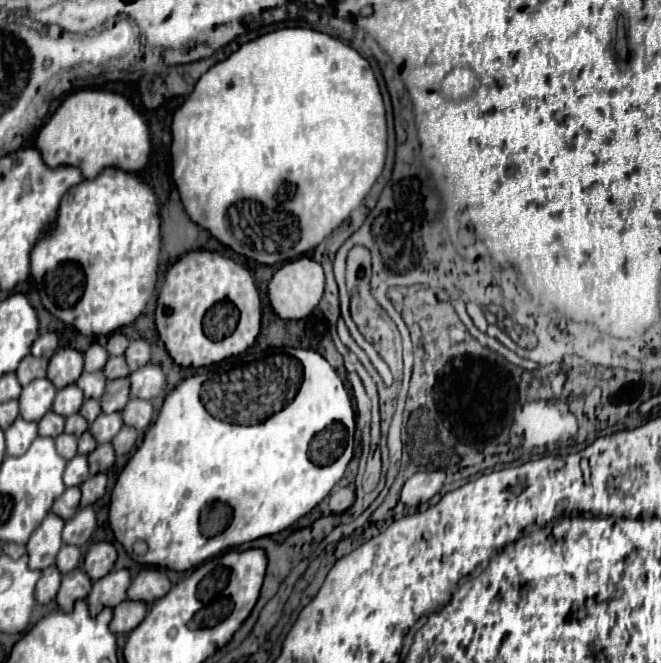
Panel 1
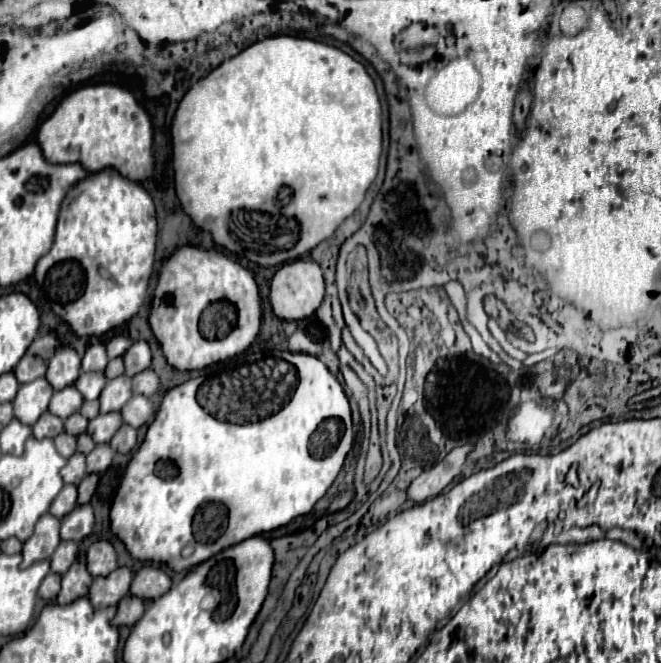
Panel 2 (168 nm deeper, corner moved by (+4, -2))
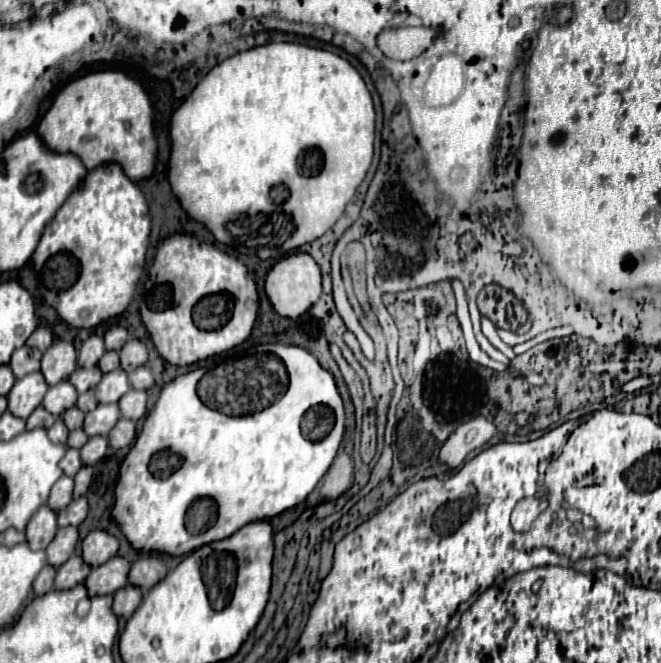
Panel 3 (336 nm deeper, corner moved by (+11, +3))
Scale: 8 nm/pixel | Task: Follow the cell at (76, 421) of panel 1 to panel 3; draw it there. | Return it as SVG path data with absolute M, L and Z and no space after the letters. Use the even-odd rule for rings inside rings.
M76 406L74 408L68 408L64 414L62 414L68 430L76 430L76 428L82 428L84 424L84 412L80 412Z

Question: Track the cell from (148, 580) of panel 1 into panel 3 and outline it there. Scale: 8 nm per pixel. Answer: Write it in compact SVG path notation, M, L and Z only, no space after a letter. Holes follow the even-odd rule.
M140 558L132 564L128 582L132 586L138 586L142 592L148 592L152 586L156 586L166 576L166 566L156 558Z

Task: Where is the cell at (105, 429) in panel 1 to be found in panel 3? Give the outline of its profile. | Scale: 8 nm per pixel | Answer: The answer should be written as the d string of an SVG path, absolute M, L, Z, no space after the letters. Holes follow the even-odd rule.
M98 404L96 410L86 414L84 432L88 436L106 436L114 428L118 418L120 418L118 404Z

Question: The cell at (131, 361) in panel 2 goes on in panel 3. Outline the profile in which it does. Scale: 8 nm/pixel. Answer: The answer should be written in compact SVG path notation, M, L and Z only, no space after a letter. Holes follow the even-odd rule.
M138 338L128 340L128 342L122 346L122 350L120 350L118 354L120 354L122 368L124 368L126 372L130 372L130 370L142 366L142 364L146 362L146 358L148 358L148 354L146 354L146 346L144 346Z

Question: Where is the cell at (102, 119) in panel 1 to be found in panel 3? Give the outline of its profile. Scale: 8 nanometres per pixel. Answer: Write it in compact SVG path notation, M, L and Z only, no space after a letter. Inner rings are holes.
M116 70L94 72L64 86L40 120L38 136L52 152L76 154L88 170L104 162L116 162L136 182L148 178L156 164L156 136L148 94L138 82Z

